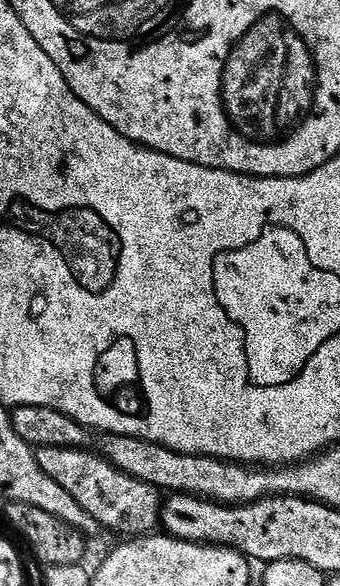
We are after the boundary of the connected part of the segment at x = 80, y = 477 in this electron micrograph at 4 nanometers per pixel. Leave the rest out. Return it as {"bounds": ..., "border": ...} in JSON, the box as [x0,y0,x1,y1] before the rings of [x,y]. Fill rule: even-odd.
{"bounds":[35,446,161,538],"border":[[[48,446],[35,449],[35,453],[38,466],[42,466],[42,470],[46,470],[46,474],[50,474],[50,478],[54,478],[54,482],[58,482],[58,486],[62,486],[86,514],[90,514],[90,518],[97,520],[101,529],[121,532],[124,538],[139,538],[151,533],[155,529],[152,527],[161,523],[161,489],[122,474],[122,470],[95,451]]]}

